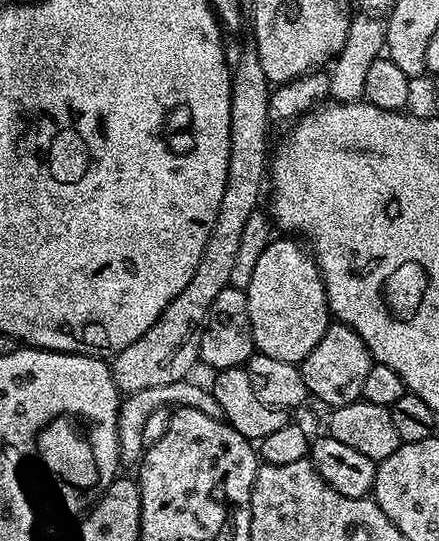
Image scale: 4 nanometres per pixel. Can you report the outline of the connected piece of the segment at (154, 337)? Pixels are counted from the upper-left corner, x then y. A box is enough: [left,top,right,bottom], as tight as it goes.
[110,46,270,394]

